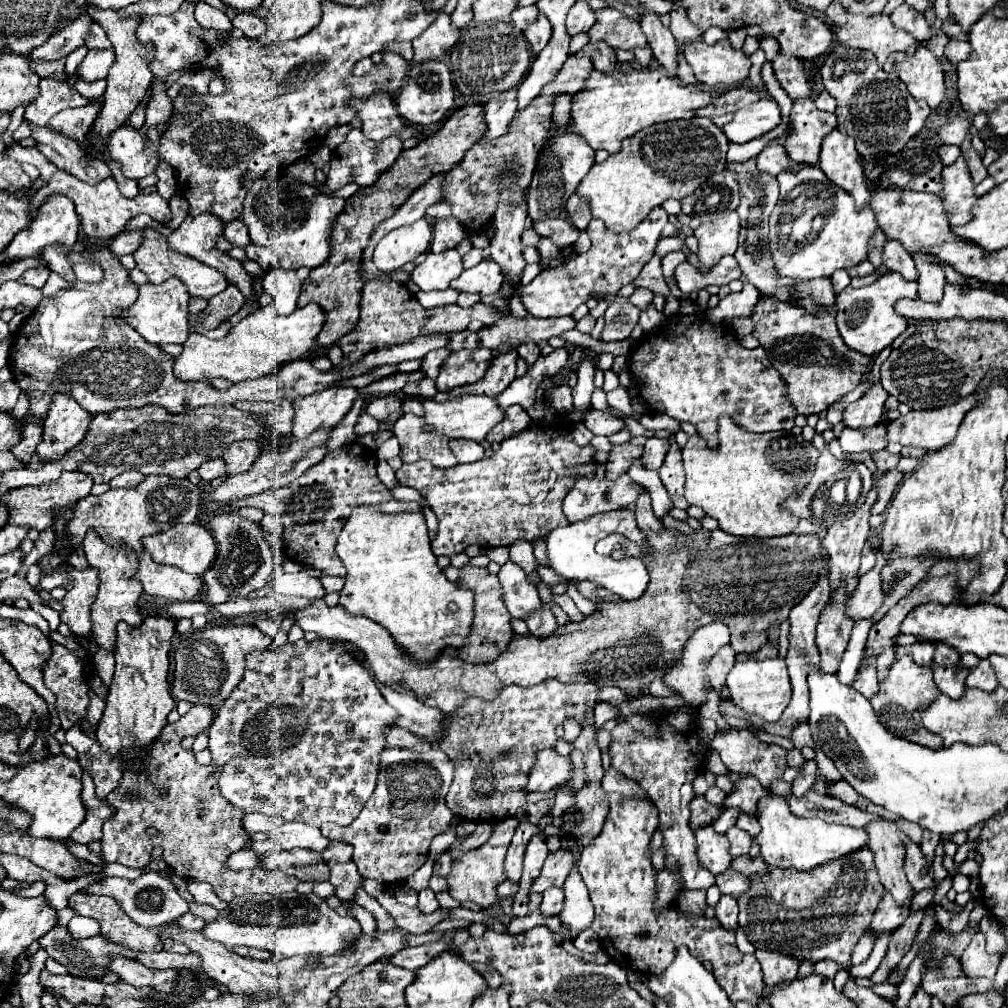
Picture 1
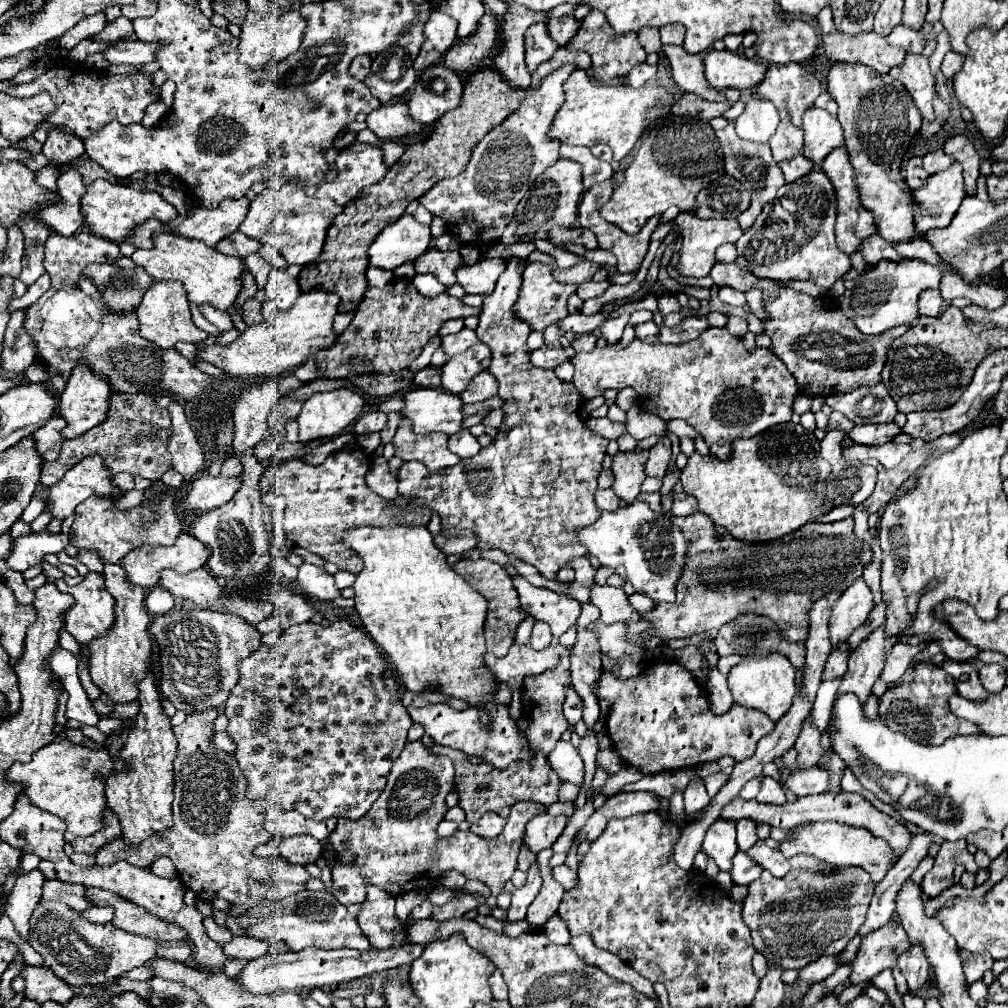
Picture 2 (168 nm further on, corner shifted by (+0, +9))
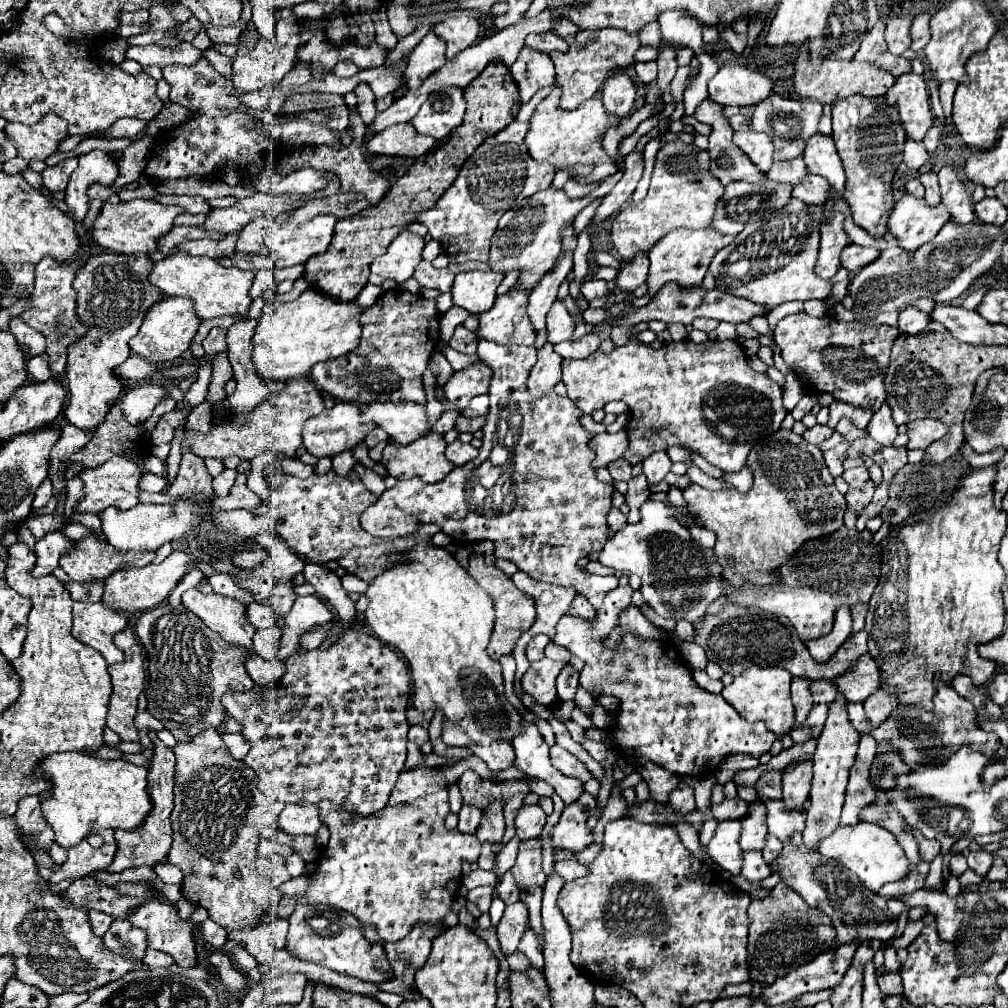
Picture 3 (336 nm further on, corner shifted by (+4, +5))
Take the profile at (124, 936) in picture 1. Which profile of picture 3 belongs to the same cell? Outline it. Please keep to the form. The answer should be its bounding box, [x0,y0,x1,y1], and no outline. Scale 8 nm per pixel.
[130,900,196,968]

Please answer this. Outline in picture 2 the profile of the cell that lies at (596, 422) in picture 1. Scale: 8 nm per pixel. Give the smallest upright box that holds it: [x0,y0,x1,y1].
[588,416,626,440]

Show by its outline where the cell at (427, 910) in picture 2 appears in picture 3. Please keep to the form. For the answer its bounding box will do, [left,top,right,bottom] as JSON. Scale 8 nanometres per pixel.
[378,928,442,1000]

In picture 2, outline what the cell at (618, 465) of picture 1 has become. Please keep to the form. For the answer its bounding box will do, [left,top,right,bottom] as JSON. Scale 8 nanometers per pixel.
[612,450,646,504]

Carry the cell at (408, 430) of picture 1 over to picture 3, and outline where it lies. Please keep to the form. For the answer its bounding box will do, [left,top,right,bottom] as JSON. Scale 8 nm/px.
[382,432,454,484]

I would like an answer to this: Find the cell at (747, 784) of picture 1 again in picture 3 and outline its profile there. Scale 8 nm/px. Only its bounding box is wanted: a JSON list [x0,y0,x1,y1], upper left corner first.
[762,800,806,842]

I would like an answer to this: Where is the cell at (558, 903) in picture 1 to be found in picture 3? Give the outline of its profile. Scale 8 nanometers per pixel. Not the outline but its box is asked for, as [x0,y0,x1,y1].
[556,856,588,880]

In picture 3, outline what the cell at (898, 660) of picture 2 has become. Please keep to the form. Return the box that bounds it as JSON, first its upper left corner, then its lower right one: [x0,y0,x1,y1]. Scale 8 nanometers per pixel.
[834,654,882,702]

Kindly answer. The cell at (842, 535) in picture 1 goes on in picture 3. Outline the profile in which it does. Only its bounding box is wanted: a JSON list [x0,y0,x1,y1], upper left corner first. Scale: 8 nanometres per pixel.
[792,678,812,724]

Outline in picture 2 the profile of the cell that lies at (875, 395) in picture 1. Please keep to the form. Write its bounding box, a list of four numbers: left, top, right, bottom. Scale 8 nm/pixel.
[828,412,856,432]

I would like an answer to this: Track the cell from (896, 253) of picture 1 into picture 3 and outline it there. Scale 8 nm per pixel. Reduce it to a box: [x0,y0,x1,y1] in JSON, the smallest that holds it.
[840,244,878,274]

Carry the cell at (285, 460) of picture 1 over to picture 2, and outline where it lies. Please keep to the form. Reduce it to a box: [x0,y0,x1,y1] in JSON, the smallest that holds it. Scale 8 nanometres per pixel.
[182,474,242,512]

